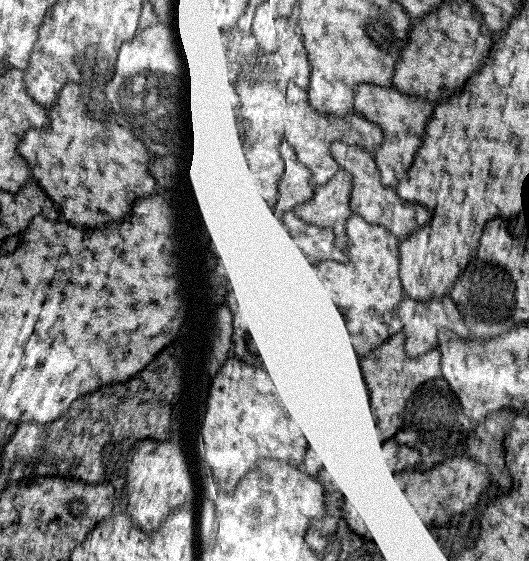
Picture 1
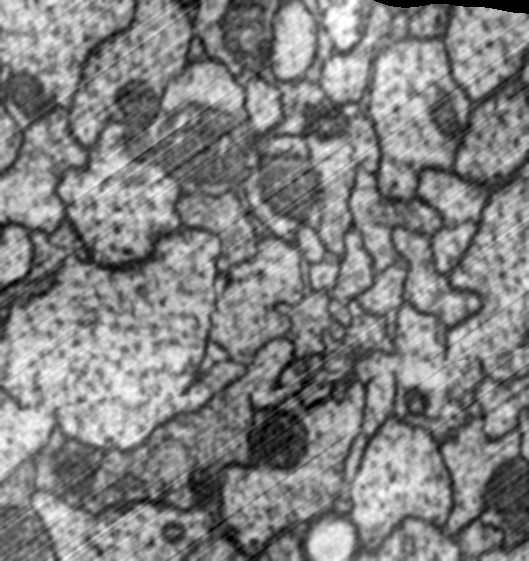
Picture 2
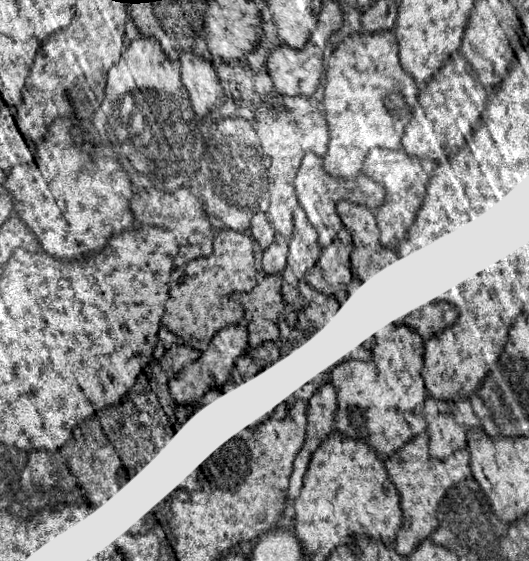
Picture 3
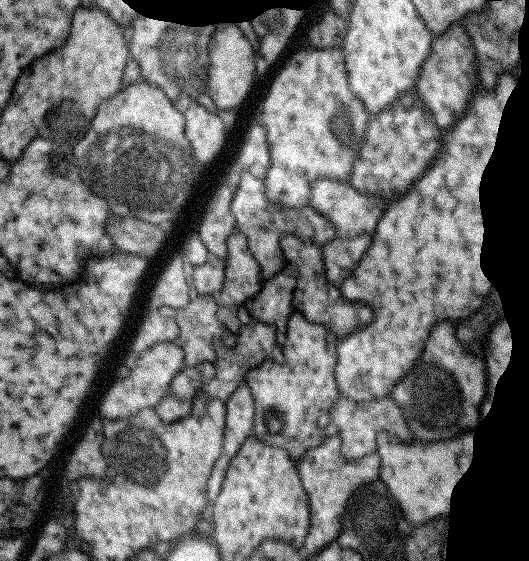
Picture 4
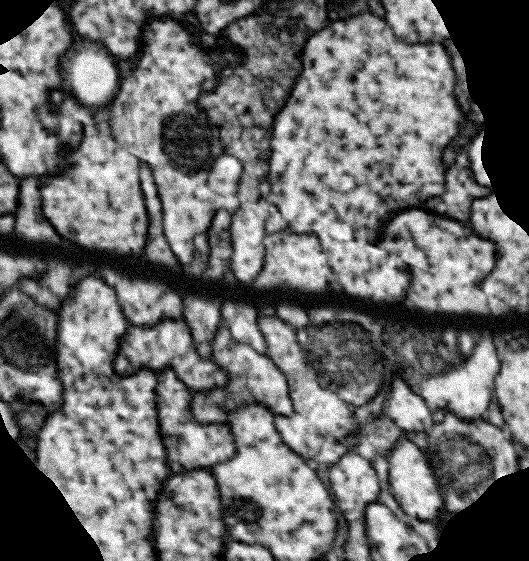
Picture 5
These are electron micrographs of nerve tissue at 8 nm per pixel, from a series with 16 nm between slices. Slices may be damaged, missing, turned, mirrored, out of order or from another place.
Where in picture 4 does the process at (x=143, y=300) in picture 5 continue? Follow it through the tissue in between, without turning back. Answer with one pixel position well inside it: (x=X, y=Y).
(x=292, y=403)

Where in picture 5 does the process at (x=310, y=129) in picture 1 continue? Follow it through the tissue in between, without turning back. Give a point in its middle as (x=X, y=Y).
(x=248, y=376)

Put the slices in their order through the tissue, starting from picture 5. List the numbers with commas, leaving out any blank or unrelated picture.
5, 3, 1, 2, 4

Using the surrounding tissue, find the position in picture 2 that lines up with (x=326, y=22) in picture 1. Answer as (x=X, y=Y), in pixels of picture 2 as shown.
(x=397, y=108)

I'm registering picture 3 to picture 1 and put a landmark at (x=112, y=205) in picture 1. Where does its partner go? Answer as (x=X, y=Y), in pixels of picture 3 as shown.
(x=89, y=237)

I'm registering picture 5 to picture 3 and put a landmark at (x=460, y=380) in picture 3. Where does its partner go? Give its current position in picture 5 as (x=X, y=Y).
(x=78, y=314)

